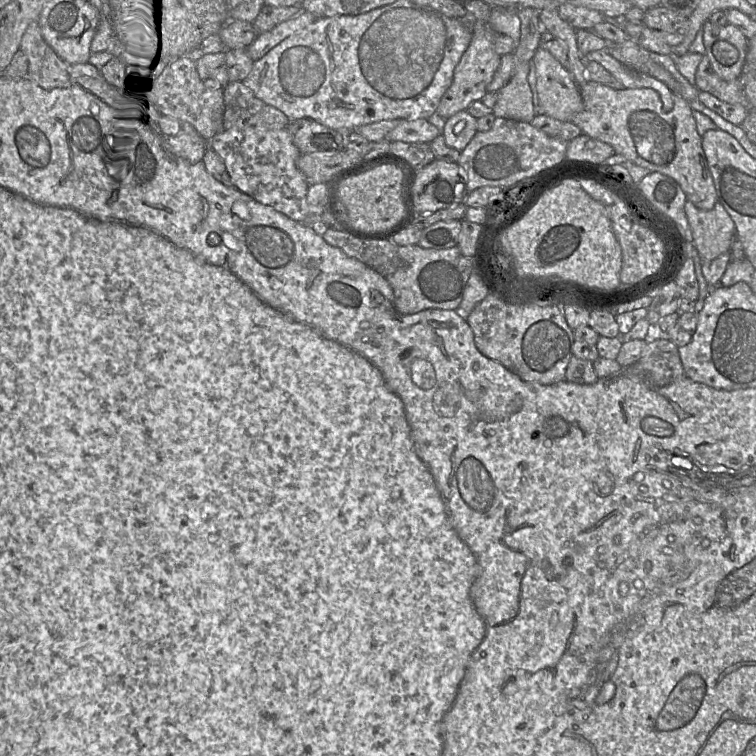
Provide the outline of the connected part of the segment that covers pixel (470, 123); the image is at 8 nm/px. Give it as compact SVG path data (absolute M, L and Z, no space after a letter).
M462 110L445 121L443 135L446 144L462 152L477 133L477 121L467 110Z

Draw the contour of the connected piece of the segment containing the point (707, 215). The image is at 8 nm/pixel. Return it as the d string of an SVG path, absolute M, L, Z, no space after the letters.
M687 200L685 213L701 260L715 259L730 250L736 226L719 201L713 209L701 210Z

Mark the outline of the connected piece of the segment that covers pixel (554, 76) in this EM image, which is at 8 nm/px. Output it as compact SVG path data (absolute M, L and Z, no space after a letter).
M542 47L537 49L533 64L544 114L560 121L572 122L572 118L584 109L584 103L571 73Z

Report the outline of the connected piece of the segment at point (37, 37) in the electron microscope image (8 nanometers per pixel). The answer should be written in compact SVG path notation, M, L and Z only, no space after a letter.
M38 20L29 24L20 50L28 59L28 78L45 90L71 86L67 64L44 40Z

